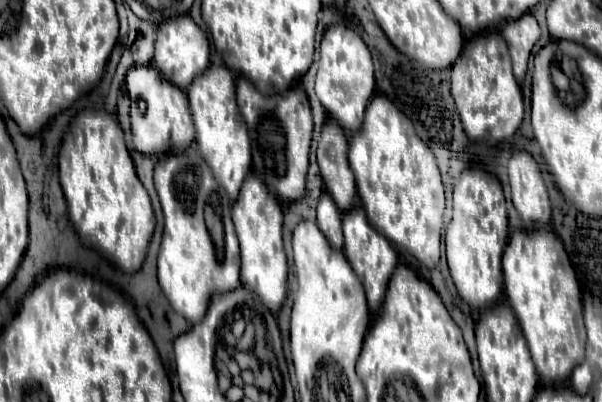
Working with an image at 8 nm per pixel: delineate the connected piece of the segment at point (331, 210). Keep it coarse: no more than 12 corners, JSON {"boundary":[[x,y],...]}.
{"boundary":[[329,193],[317,205],[317,225],[335,249],[343,249],[341,211]]}

